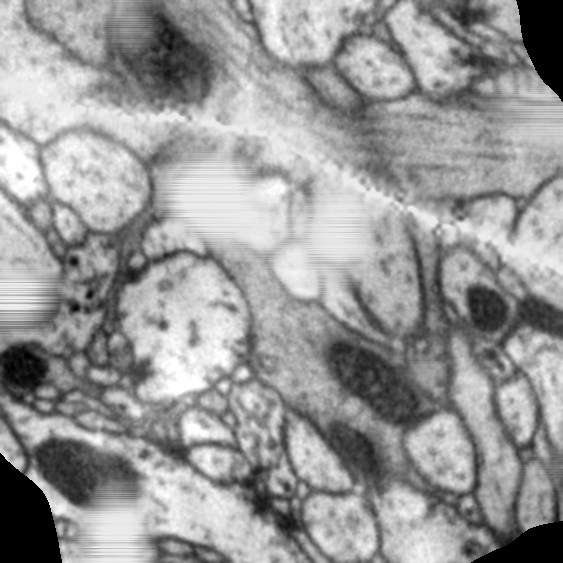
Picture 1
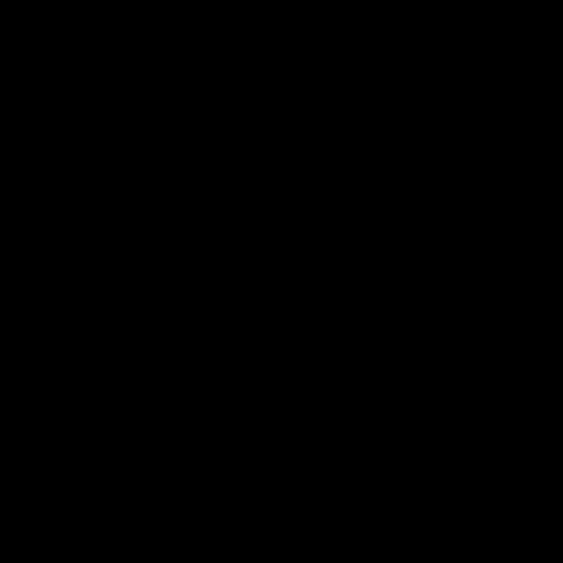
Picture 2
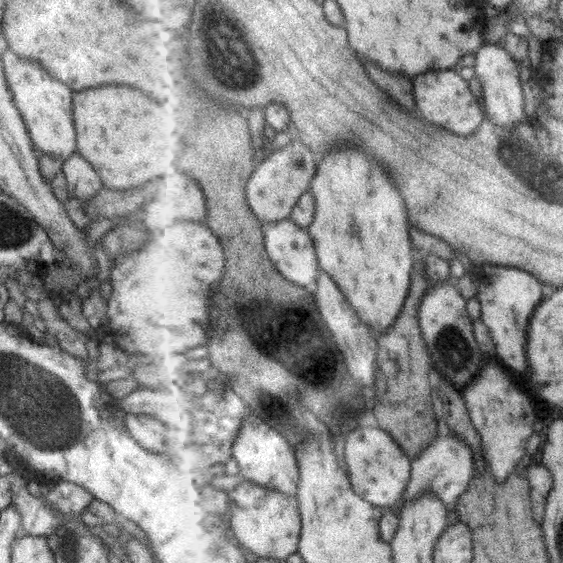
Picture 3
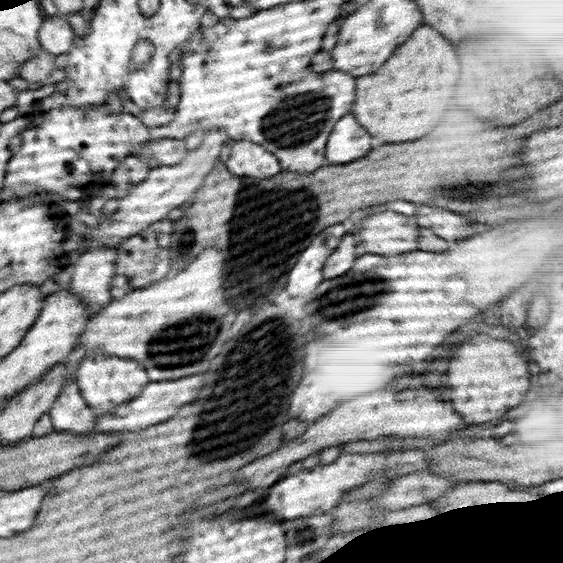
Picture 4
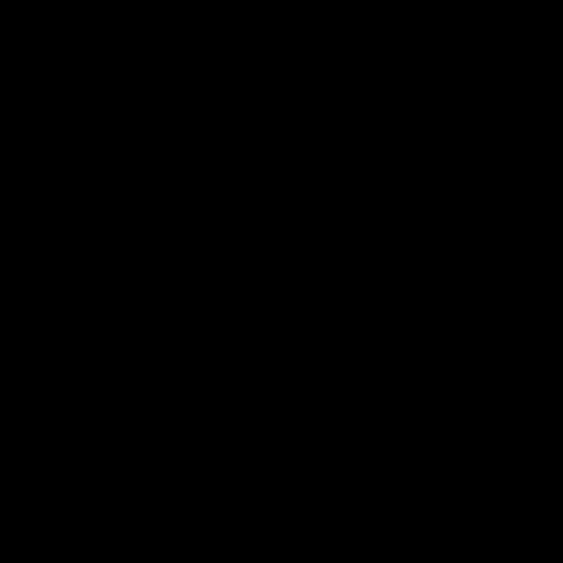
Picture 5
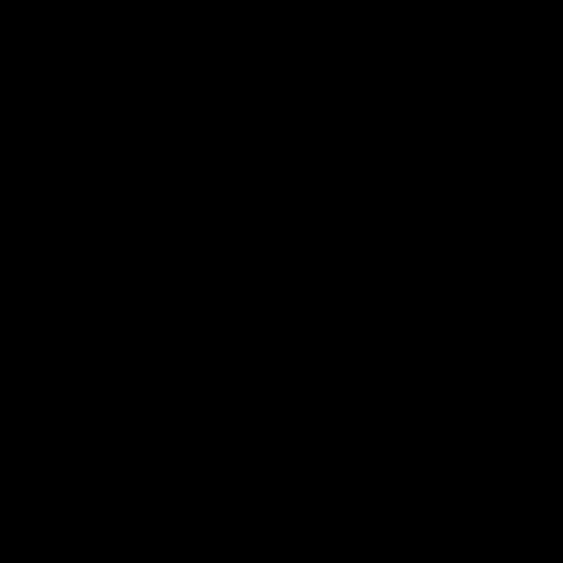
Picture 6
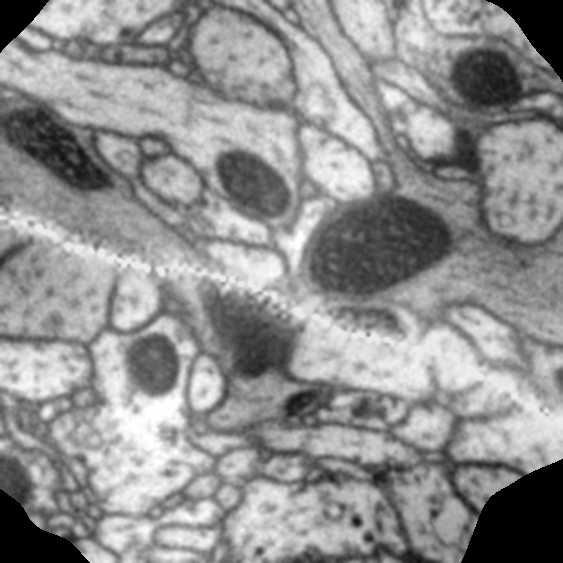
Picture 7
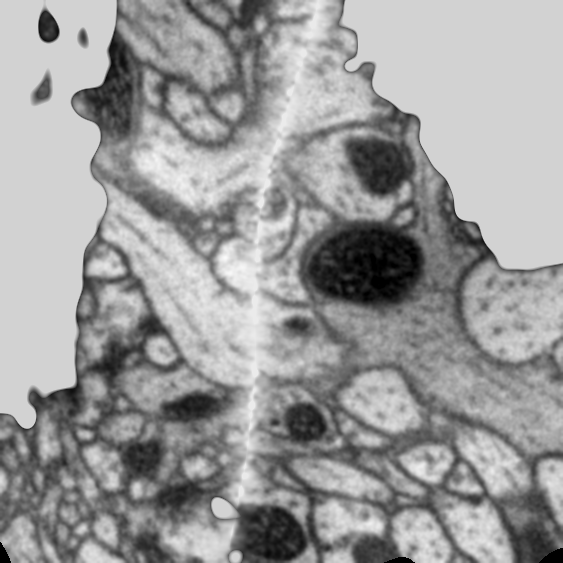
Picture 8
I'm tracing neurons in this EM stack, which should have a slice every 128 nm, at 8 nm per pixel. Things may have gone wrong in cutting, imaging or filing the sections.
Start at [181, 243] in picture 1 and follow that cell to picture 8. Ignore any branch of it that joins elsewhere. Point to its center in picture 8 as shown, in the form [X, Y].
[104, 264]

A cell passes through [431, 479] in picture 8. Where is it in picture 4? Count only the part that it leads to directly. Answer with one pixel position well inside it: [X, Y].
[69, 412]

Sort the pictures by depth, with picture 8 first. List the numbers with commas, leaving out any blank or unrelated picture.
8, 7, 4, 3, 1

